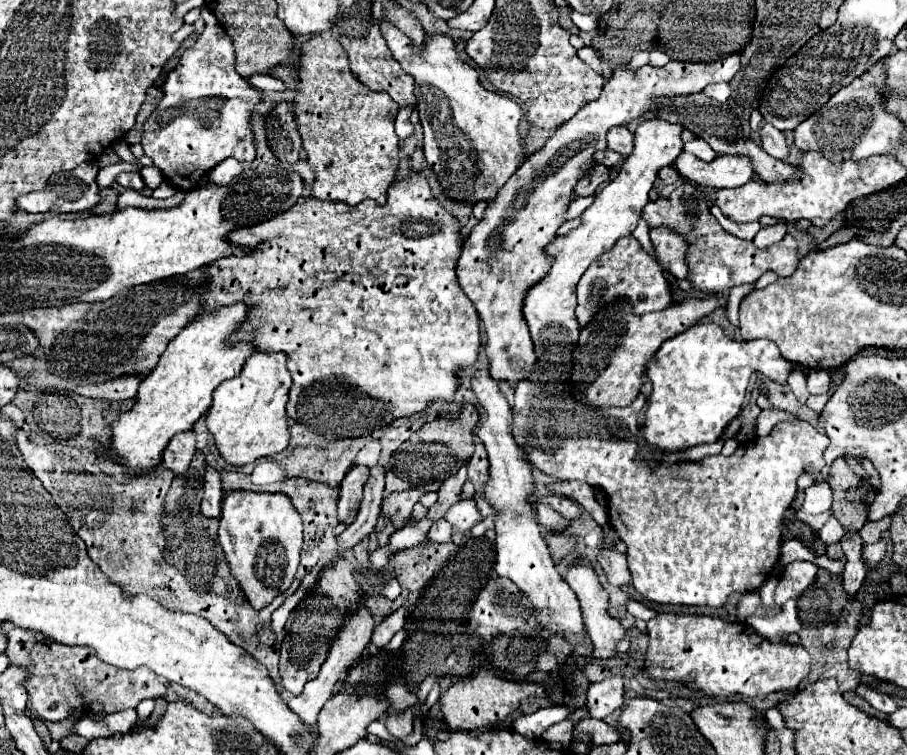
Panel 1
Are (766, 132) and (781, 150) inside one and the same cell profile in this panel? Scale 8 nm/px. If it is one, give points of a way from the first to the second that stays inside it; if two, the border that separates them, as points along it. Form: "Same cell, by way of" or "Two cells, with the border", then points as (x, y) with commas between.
Same cell, by way of (773, 134), (781, 149)

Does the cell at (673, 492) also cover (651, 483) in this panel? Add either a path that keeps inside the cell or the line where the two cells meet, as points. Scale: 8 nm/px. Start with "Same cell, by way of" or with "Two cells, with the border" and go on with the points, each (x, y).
Same cell, by way of (662, 490)

